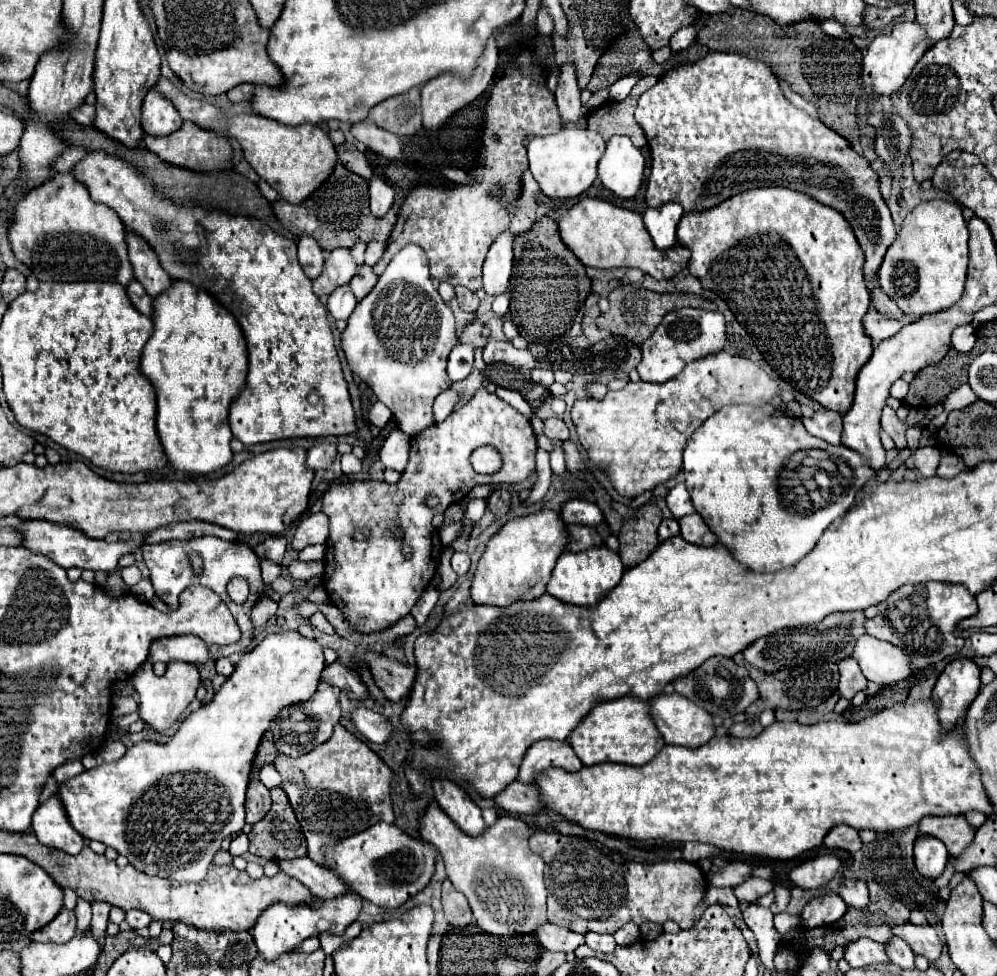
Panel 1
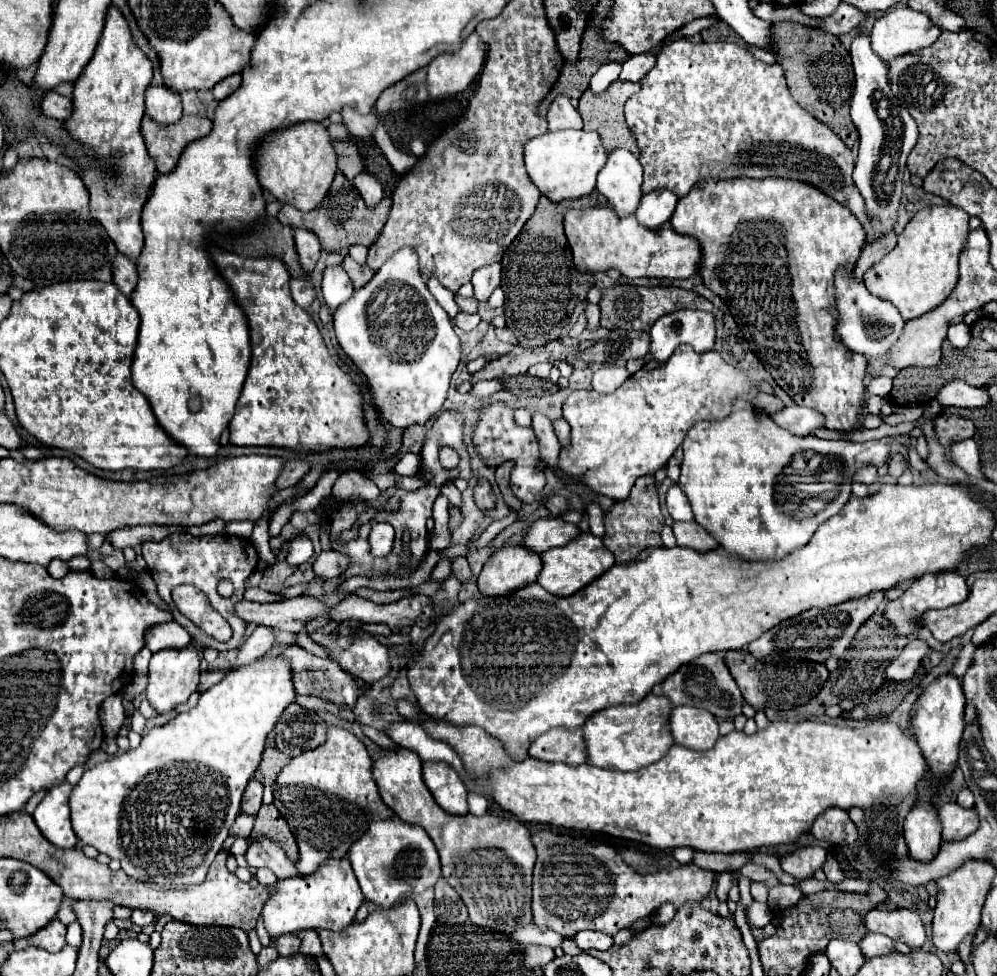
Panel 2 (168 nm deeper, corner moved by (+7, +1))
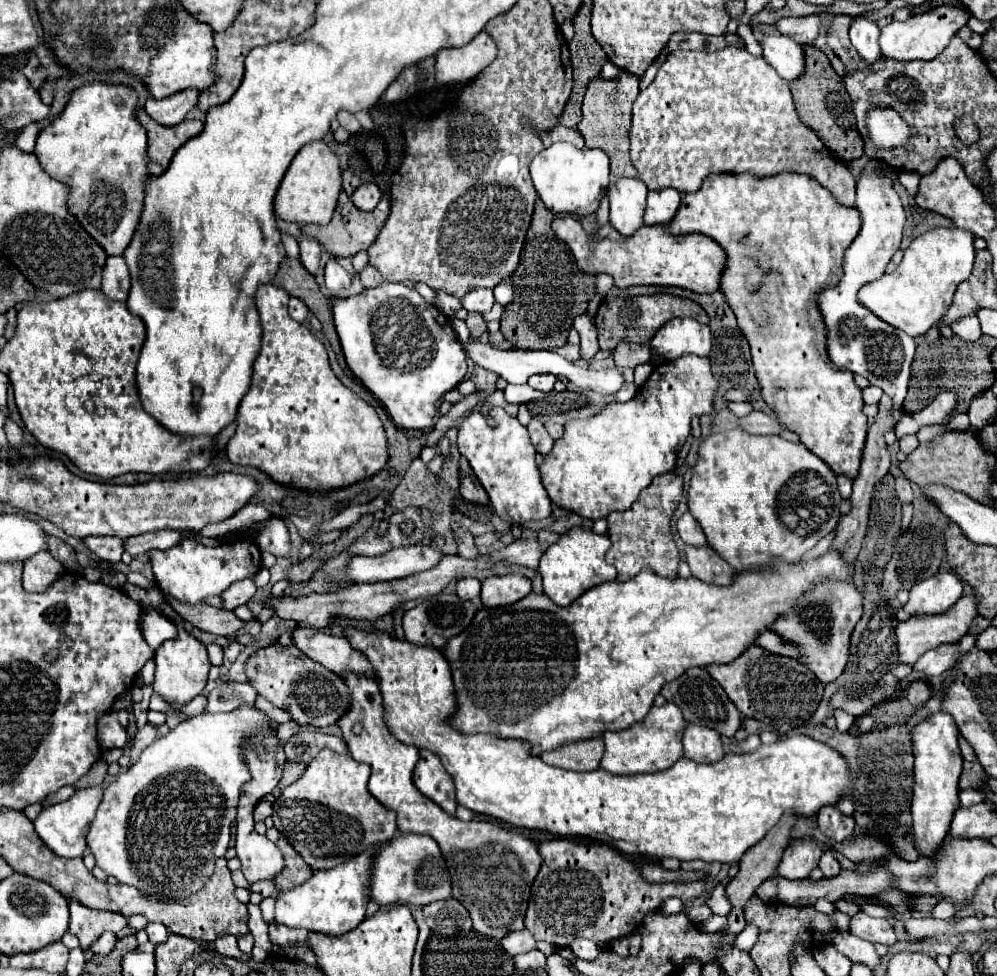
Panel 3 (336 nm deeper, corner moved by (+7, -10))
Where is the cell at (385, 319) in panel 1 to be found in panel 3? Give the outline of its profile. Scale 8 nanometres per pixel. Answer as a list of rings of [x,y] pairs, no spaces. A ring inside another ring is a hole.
[[[386,281],[360,295],[336,299],[332,313],[348,367],[384,403],[392,421],[402,429],[430,429],[442,395],[452,391],[468,371],[450,319],[426,303],[416,289]]]

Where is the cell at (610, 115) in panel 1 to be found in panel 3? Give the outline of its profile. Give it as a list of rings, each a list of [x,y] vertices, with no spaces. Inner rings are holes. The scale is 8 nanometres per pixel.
[[[620,71],[614,79],[604,79],[602,75],[594,77],[588,83],[588,91],[582,103],[582,121],[578,131],[586,139],[586,147],[602,149],[610,157],[610,169],[614,177],[636,177],[636,169],[630,161],[630,125],[632,125],[632,105],[640,93],[640,79],[636,75]]]

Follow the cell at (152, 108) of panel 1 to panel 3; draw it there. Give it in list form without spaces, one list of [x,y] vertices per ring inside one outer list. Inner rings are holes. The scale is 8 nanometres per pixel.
[[[186,89],[186,91],[174,93],[164,99],[148,97],[144,109],[156,123],[172,127],[172,125],[178,125],[180,121],[184,121],[186,113],[196,107],[196,99],[198,99],[198,91]]]

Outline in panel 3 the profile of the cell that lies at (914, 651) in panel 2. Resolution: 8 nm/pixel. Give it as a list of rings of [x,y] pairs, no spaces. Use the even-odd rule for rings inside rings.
[[[940,645],[936,649],[926,651],[918,663],[912,667],[914,671],[924,671],[926,675],[942,675],[950,671],[960,657],[960,645]]]

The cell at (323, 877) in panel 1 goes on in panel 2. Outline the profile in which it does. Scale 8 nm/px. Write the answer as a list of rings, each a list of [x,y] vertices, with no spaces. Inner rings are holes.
[[[260,838],[260,840],[252,840],[246,852],[246,860],[250,866],[260,868],[266,866],[270,868],[278,878],[292,878],[292,876],[302,876],[298,872],[298,868],[294,866],[292,860],[286,858],[284,850],[280,846],[276,846],[274,842]]]

